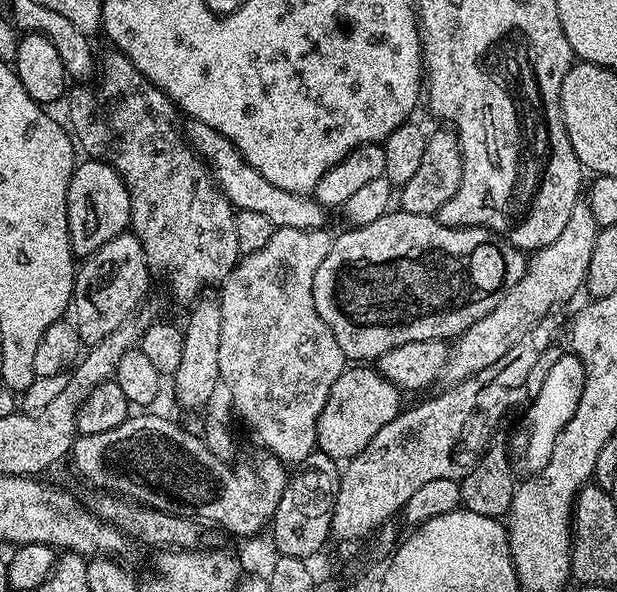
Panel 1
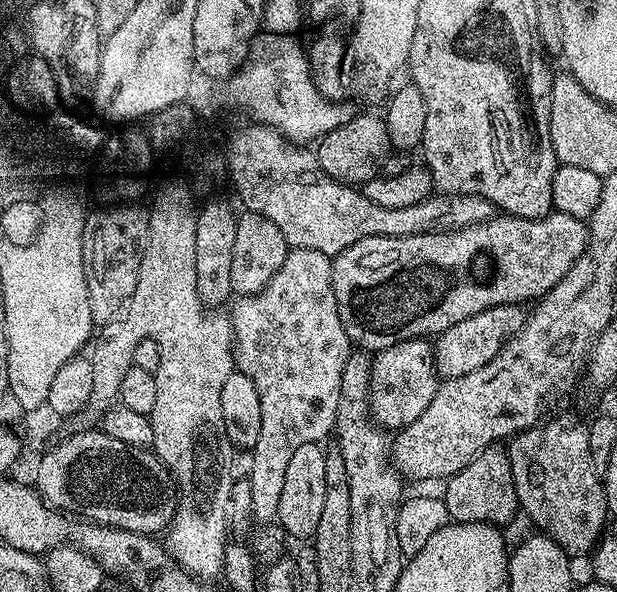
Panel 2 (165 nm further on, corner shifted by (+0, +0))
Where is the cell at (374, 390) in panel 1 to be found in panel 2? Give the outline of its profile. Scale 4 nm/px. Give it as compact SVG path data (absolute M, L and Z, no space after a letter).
M427 339L403 340L394 346L386 346L371 357L370 415L381 428L399 430L410 426L430 406L438 387L434 348Z

